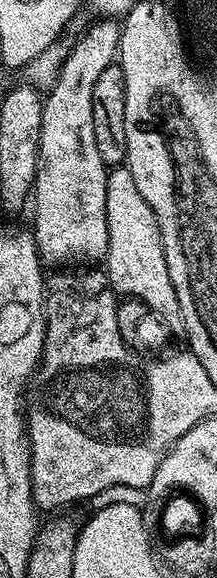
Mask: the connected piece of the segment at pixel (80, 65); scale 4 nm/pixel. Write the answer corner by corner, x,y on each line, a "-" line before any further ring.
112,19
96,22
65,60
60,77
44,97
40,162
34,186
34,236
36,252
48,267
92,267
95,261
103,262
108,256
106,183
109,170
102,155
98,155
98,139
94,139
94,83
98,83
98,75
117,60
120,25

